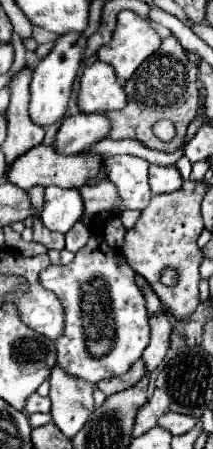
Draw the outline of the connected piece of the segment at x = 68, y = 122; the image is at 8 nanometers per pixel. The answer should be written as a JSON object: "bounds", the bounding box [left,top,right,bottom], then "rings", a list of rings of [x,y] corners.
{"bounds":[54,113,110,153],"rings":[[[80,113],[62,121],[54,145],[60,153],[80,153],[106,139],[108,133],[110,121],[106,113]]]}

